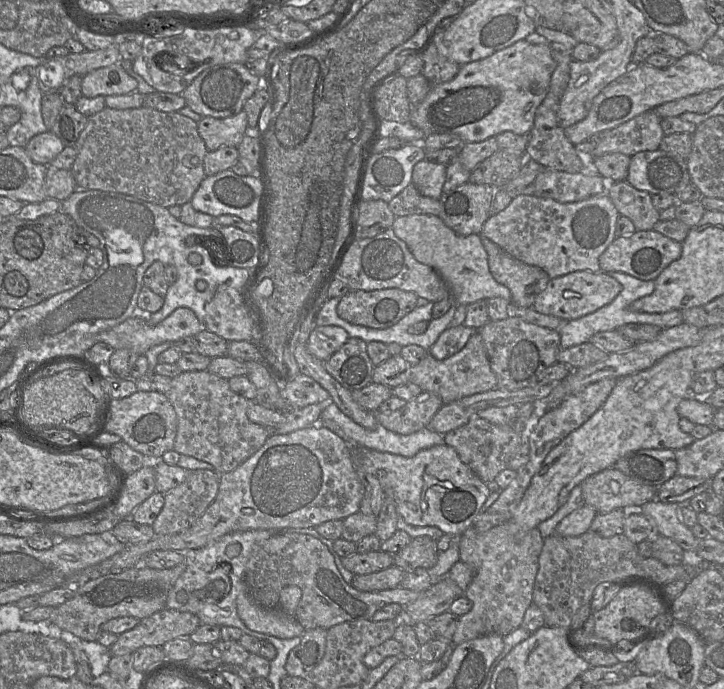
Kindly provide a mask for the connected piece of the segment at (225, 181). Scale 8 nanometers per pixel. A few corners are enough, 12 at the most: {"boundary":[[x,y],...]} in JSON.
{"boundary":[[231,169],[205,177],[190,203],[212,217],[266,221],[260,173]]}

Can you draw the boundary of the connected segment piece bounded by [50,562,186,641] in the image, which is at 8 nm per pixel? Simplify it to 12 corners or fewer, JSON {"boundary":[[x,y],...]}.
{"boundary":[[142,563],[76,585],[50,622],[97,641],[113,618],[166,607],[185,563]]}

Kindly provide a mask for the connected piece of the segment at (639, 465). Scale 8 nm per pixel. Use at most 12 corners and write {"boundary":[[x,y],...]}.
{"boundary":[[671,449],[627,453],[613,468],[659,488],[677,474]]}

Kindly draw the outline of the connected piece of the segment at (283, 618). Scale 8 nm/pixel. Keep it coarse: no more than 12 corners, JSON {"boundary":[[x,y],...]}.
{"boundary":[[248,586],[236,610],[253,631],[281,639],[305,629],[294,614],[301,589],[285,586],[278,608],[264,608]]}

